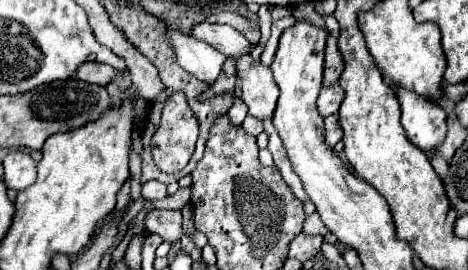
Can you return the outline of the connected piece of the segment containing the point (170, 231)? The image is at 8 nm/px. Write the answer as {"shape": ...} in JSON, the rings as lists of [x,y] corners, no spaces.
{"shape":[[[151,210],[145,218],[149,234],[159,234],[165,242],[175,244],[181,240],[181,212],[179,210]]]}

